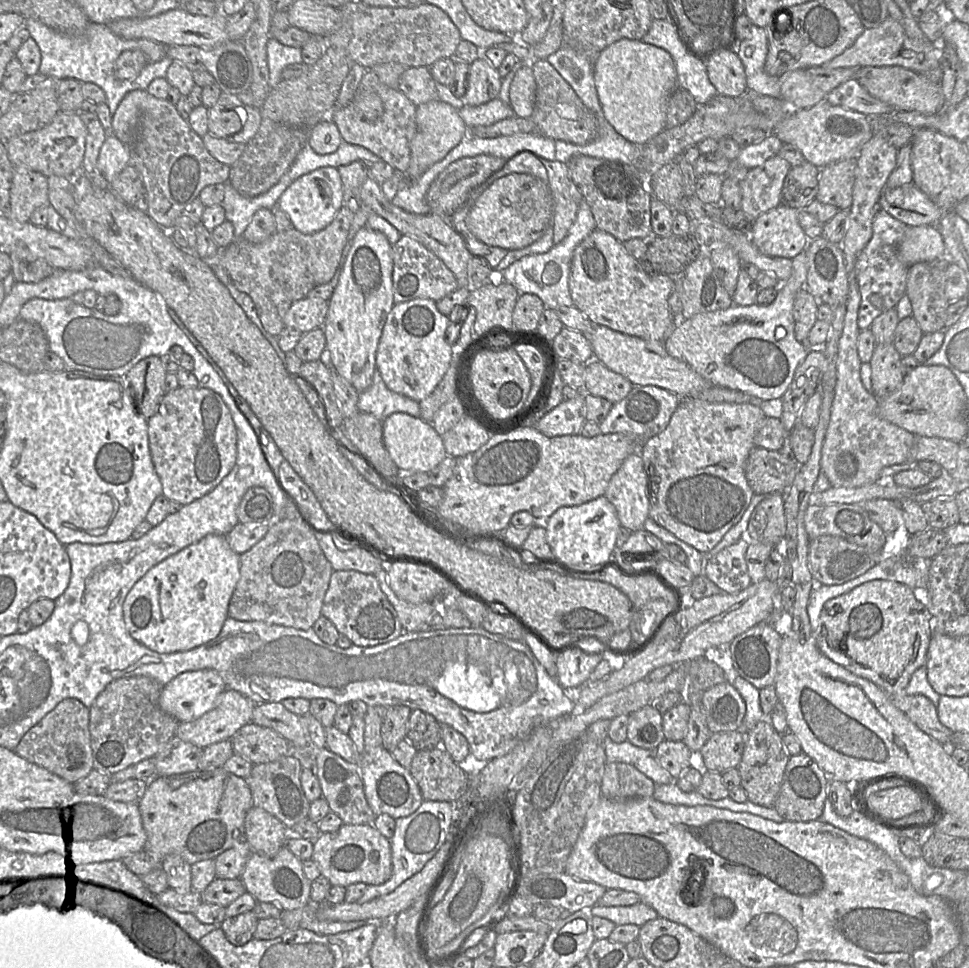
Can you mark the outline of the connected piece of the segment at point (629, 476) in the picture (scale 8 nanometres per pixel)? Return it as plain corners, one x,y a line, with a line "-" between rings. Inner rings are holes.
638,452
626,458
611,478
604,495
614,505
622,527
631,532
644,530
644,523
649,518
648,477

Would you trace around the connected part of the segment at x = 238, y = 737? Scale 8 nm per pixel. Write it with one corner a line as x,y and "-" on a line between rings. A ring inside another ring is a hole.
255,723
238,729
230,738
235,754
252,764
275,761
291,753
291,744
275,730

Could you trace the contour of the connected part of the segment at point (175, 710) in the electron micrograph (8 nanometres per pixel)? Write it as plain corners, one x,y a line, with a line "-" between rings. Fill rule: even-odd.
215,670
186,671
163,686
159,705
179,722
190,722
208,712
226,689

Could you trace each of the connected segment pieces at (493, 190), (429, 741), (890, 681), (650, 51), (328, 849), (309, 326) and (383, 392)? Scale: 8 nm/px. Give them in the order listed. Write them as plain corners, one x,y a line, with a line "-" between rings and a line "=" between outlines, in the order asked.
509,174
479,196
466,217
466,226
484,244
518,250
540,239
552,225
553,215
554,199
547,183
529,174
=
414,709
408,720
406,739
417,751
441,747
441,725
433,715
=
872,580
852,589
845,594
830,599
824,604
820,615
819,628
816,632
814,632
813,640
819,651
824,656
826,656
833,662
843,666
853,674
868,679
869,681
880,687
882,690
884,690
888,695
892,696
905,693
905,688
907,687
912,674
919,667
925,665
932,636
933,627
931,614
928,611
927,607
916,599
915,590
904,584
893,581
=
621,39
595,57
593,77
604,116
624,139
635,145
643,145
666,128
668,102
672,93
679,88
674,60
666,50
641,40
=
343,823
335,832
321,833
313,843
311,859
332,886
347,887
359,882
380,885
386,882
392,873
390,839
382,835
373,824
=
313,298
295,301
284,316
284,325
305,334
322,328
327,312
328,301
=
376,369
371,386
359,393
357,408
359,413
367,413
384,422
393,413
406,413
420,418
419,403
390,391

